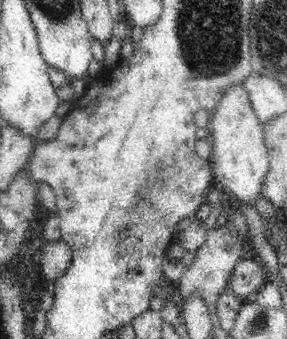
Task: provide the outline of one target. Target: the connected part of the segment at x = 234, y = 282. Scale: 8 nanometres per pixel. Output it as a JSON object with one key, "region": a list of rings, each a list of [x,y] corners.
{"region":[[[241,259],[233,267],[228,278],[228,286],[238,299],[249,299],[267,282],[265,268],[258,259]]]}

